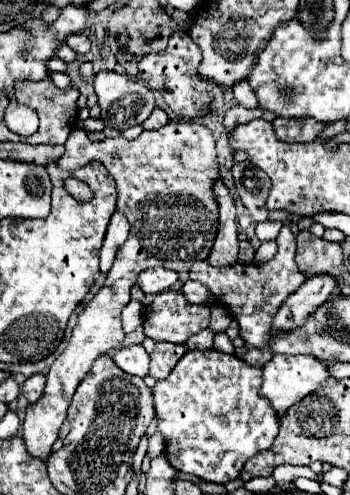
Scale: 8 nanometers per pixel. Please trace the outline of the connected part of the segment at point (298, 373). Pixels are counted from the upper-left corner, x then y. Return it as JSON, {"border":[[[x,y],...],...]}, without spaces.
{"border":[[[275,354],[271,362],[263,366],[263,384],[259,388],[259,396],[267,398],[277,414],[287,412],[299,398],[305,398],[311,394],[311,390],[319,390],[319,386],[327,380],[329,372],[325,368],[325,362],[311,358],[311,356],[287,356],[287,354]]]}

